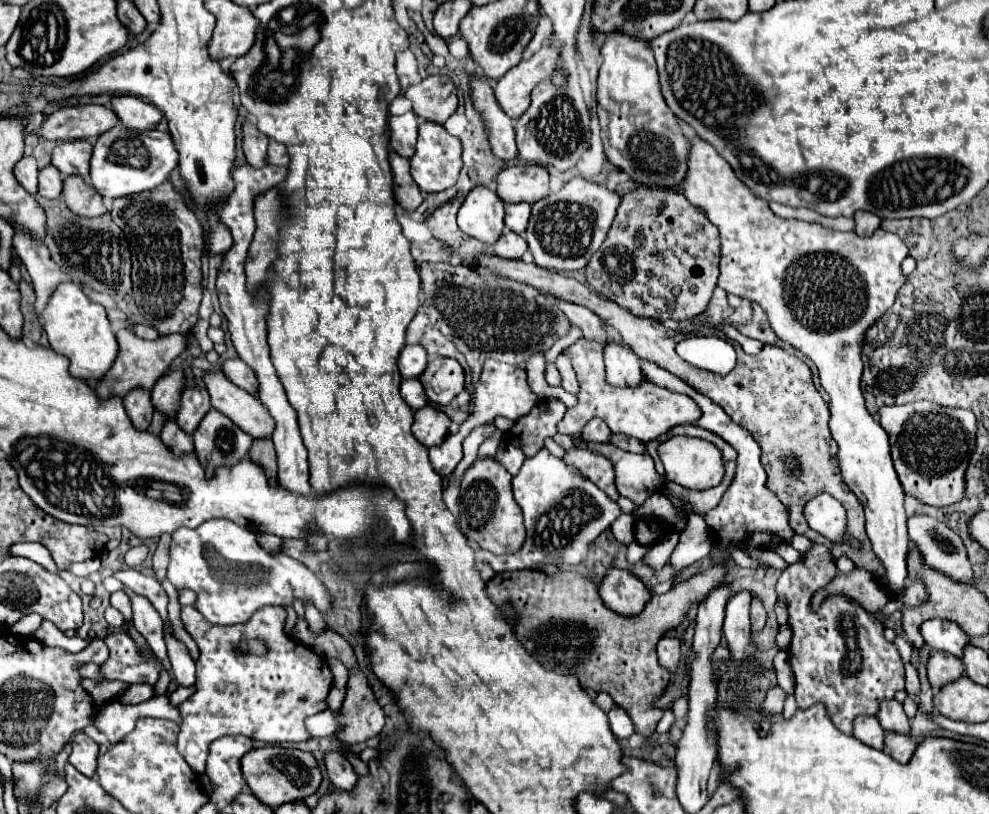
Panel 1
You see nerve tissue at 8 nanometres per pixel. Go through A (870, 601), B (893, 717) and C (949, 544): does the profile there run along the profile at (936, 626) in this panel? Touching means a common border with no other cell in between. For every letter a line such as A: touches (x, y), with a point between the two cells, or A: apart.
A: apart
B: apart
C: apart

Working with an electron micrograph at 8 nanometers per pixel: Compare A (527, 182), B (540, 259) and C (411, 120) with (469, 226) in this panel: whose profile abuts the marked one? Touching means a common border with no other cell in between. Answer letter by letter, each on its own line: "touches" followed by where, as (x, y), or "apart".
A: touches (498, 194)
B: apart
C: apart

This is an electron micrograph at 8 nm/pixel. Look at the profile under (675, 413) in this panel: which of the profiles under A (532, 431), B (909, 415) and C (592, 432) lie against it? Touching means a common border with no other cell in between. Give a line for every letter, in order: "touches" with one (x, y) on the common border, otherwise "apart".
A: touches (558, 422)
B: apart
C: touches (601, 420)

